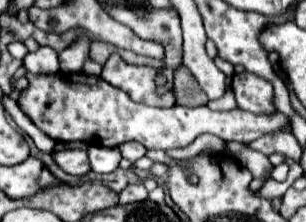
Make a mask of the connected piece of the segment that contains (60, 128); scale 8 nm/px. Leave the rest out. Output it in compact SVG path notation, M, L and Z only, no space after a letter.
M25 74L29 86L21 92L17 104L31 118L31 122L43 130L49 138L57 142L81 140L95 146L117 148L123 142L139 142L145 148L171 150L185 148L201 134L215 134L225 142L253 142L267 132L275 132L289 126L289 120L275 112L271 116L257 116L241 108L231 112L213 112L207 106L185 108L153 108L145 104L135 104L123 90L103 82L103 78L79 74Z

